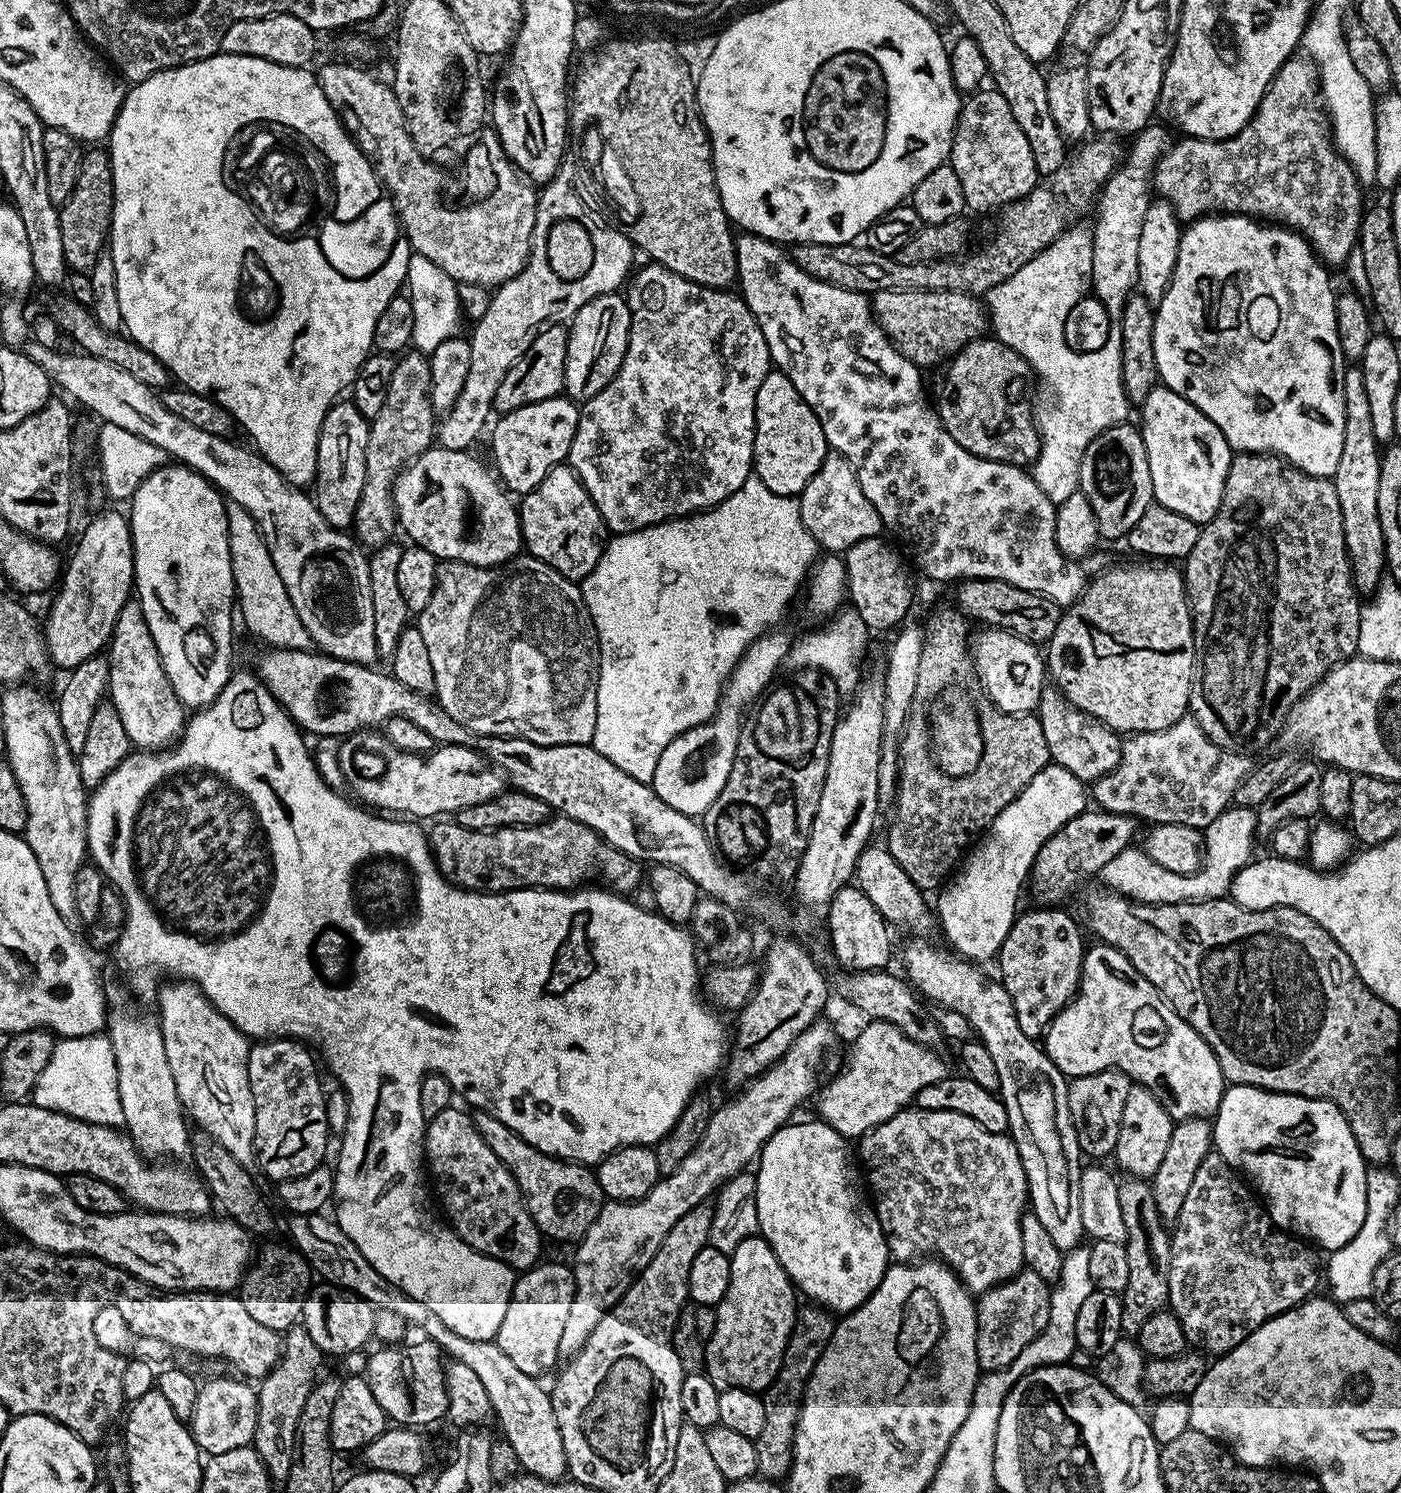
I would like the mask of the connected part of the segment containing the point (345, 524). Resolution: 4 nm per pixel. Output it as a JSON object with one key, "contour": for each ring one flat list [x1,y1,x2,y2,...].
{"contour":[[344,398,332,405,320,427,316,451,316,479,314,499,322,518,330,526,348,530,356,523,358,502,366,482,366,442,370,421,360,413,351,399]]}

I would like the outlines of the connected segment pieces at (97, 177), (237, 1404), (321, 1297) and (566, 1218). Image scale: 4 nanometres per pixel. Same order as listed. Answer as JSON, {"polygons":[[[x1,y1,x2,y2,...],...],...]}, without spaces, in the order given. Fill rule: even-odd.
{"polygons":[[[100,146,89,147,82,158,78,182,74,182,70,198,65,204,59,205,63,253,71,271,90,274,94,270,94,262,105,255,112,231,113,202,111,155,105,149,103,152]],[[235,1379,236,1380,212,1380,209,1384,201,1383,199,1385,190,1421,190,1431,201,1453,217,1456,226,1450,247,1448,252,1443,252,1439,256,1433,256,1415,258,1414,258,1406,256,1405,257,1389,253,1387,253,1385,251,1388,251,1386,248,1385,251,1383,245,1382,243,1379]],[[320,1282,308,1289,302,1327,306,1334,310,1334,310,1338,314,1338,314,1346,318,1346,325,1357,345,1358,351,1352,368,1348,368,1339,375,1337,376,1311,376,1305,366,1302,366,1298,340,1288,337,1284]],[[477,1111,474,1119,478,1134,482,1134,486,1146,490,1146,490,1150,498,1154,506,1170,510,1170,524,1198,524,1204,528,1207,528,1213,540,1227,541,1233,549,1241,580,1241,586,1230,594,1226,594,1218,598,1218,606,1203,602,1186,598,1186,595,1171,591,1167,574,1164,570,1160,559,1160,556,1156,542,1154,542,1150,530,1146,521,1136,514,1134,510,1126,498,1122,498,1118,494,1118,488,1112]]]}

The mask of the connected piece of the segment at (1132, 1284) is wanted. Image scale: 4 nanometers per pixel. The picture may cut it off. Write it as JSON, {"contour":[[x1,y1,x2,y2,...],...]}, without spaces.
{"contour":[[1124,1178,1117,1183,1118,1206,1122,1206,1122,1222,1126,1222,1126,1240,1123,1243,1130,1265,1126,1290,1122,1294,1122,1326,1128,1334,1139,1334,1146,1318,1165,1311,1170,1290,1170,1258,1172,1238,1169,1229,1154,1206,1151,1183,1144,1178]]}

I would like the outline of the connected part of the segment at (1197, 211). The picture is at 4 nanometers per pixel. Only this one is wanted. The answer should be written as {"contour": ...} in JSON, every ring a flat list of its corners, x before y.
{"contour":[[1294,54,1280,67,1255,114,1238,134,1225,140,1180,138,1171,145,1151,170,1150,184,1155,195,1168,201,1184,222,1199,220,1217,210,1279,222,1299,232,1325,265,1347,265,1358,244,1360,217,1366,201,1360,197,1362,185,1356,179,1356,171,1336,151,1330,121,1318,99,1319,92,1320,71,1311,56]]}

